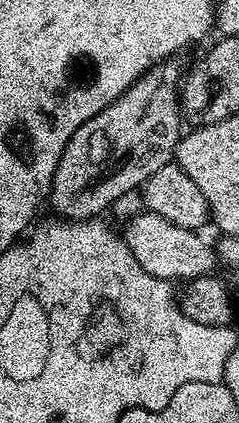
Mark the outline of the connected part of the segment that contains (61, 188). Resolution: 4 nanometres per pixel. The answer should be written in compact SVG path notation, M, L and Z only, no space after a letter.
M170 59L154 65L152 69L143 74L133 86L115 103L111 103L99 115L87 119L83 127L71 135L59 163L55 167L53 184L47 198L48 204L53 204L53 209L58 218L71 221L87 221L102 216L101 212L108 210L121 195L132 189L141 189L145 180L159 167L170 164L174 160L178 141L183 136L182 107L179 100L179 86L183 80L183 69L176 65L176 60Z

